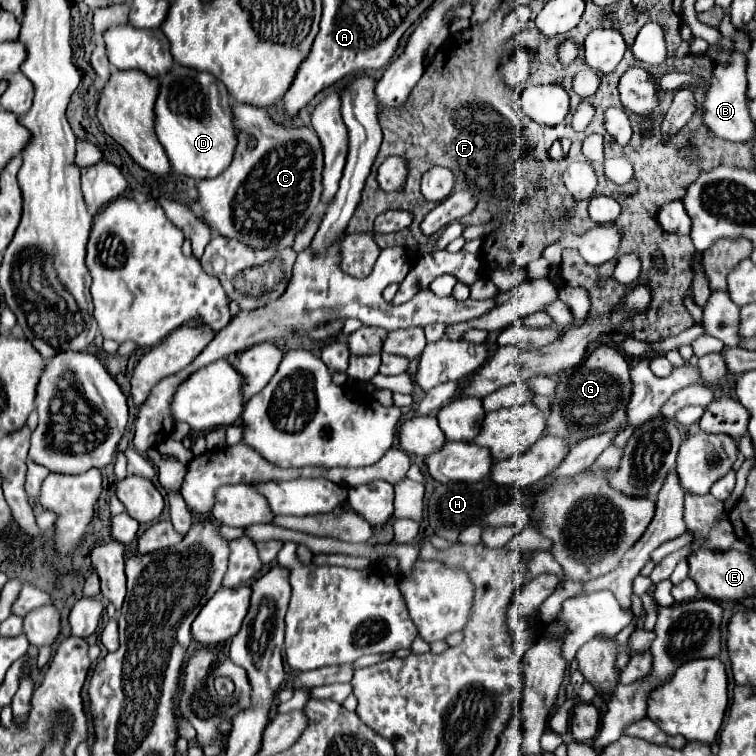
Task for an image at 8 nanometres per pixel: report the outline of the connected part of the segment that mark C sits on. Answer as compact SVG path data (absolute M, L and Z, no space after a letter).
M234 103L234 117L238 133L238 149L232 165L214 179L198 181L196 205L202 209L202 221L216 229L222 237L242 241L252 249L286 249L294 243L296 235L304 229L306 221L320 205L324 151L312 127L292 127L274 121L268 109Z

